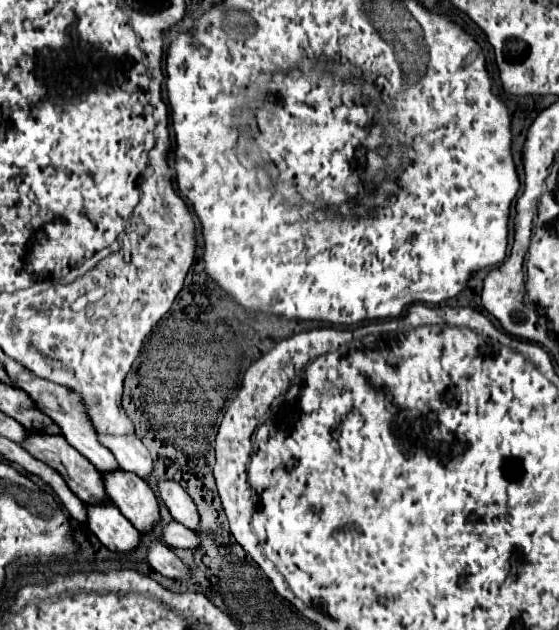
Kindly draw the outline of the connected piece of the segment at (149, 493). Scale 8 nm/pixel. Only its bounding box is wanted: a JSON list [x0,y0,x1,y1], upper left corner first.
[103,470,159,534]

